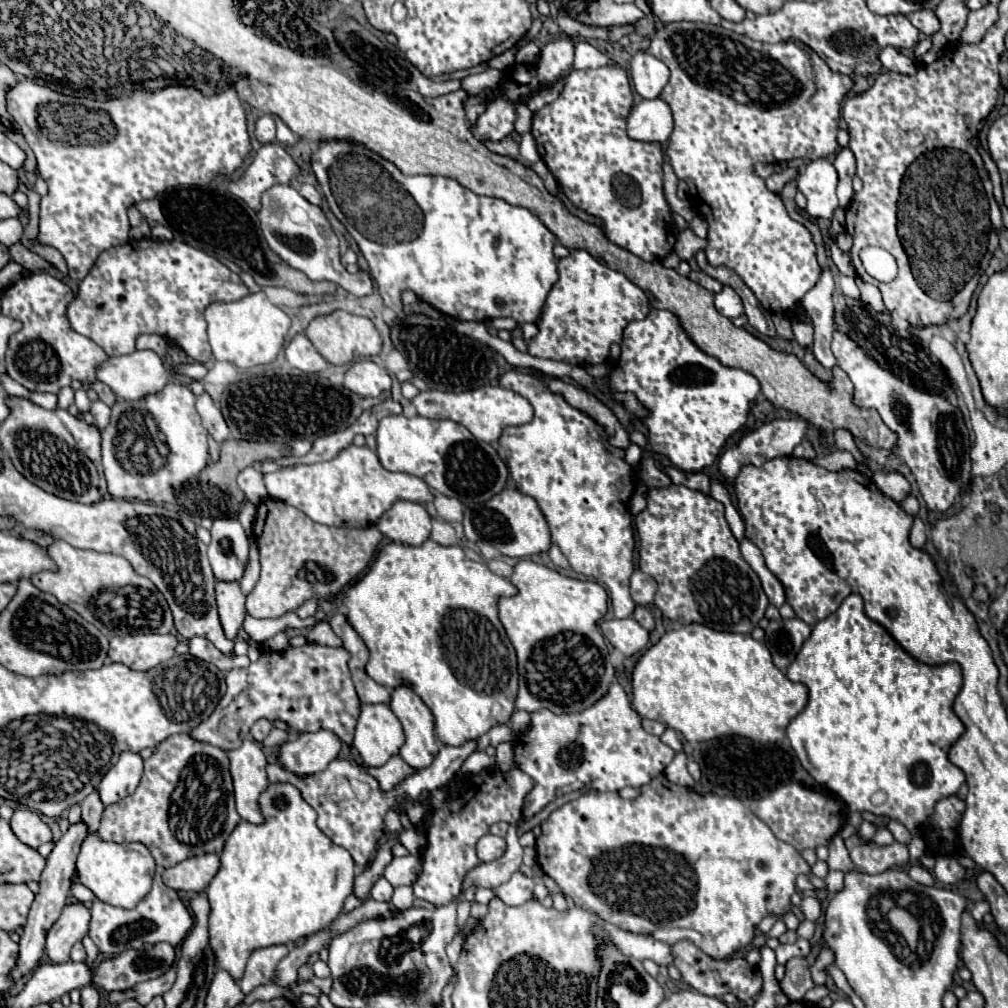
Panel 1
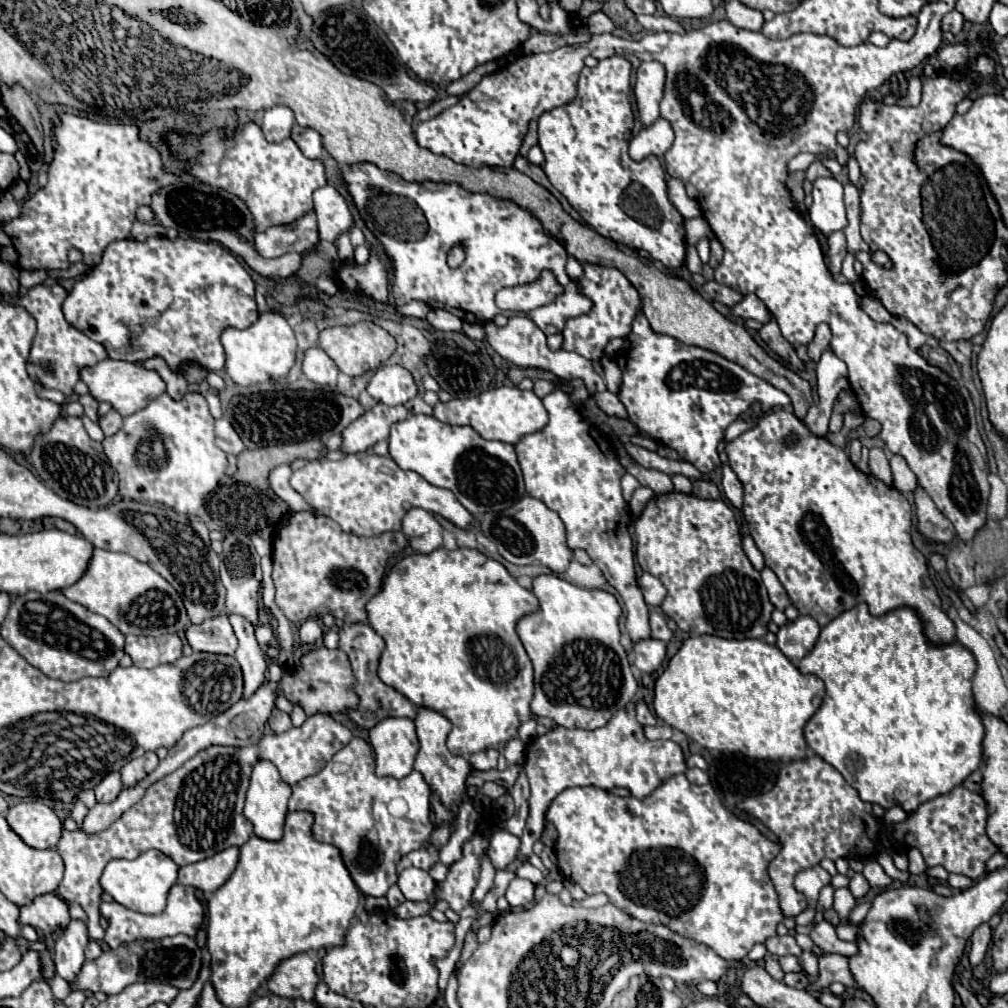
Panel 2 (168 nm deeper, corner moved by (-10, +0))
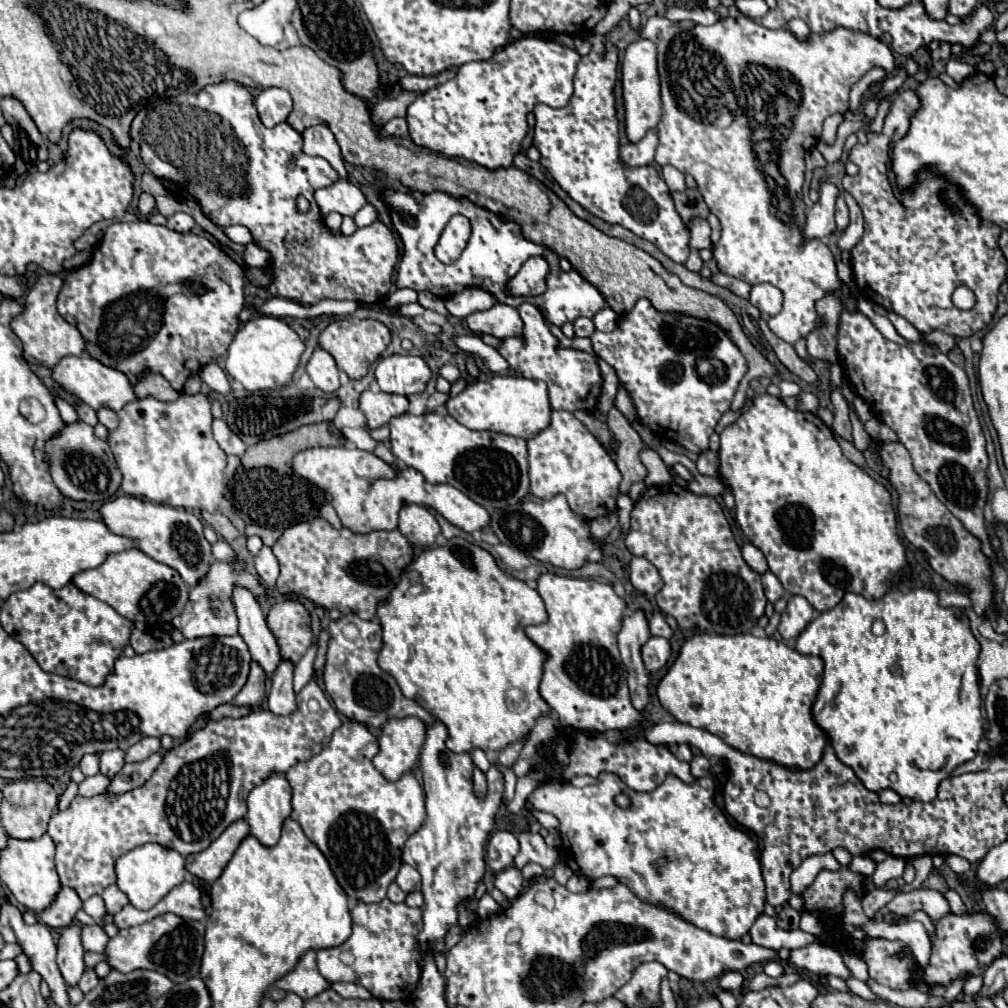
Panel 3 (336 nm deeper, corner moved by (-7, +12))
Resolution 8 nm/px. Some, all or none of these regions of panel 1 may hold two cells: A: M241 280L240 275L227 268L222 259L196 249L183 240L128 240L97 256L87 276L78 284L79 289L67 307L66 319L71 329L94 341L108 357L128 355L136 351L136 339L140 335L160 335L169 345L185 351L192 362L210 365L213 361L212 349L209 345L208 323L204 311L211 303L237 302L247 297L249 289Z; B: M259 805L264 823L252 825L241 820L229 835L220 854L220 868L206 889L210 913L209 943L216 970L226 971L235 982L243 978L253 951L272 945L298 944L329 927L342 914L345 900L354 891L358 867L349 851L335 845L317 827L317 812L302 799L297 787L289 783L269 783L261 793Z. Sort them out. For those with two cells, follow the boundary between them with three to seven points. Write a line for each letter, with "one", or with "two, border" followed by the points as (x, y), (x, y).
A: one
B: one

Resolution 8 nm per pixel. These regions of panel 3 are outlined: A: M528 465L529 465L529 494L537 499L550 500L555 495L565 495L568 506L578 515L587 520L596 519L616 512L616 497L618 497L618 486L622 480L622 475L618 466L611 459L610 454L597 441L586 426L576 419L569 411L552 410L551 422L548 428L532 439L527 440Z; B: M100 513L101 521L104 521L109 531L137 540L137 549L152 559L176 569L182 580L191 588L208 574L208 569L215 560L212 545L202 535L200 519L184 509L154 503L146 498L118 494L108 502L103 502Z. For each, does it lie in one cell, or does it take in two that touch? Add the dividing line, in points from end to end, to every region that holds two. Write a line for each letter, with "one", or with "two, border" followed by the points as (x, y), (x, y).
A: one
B: one

